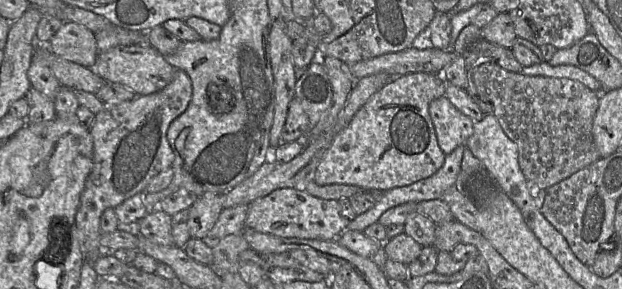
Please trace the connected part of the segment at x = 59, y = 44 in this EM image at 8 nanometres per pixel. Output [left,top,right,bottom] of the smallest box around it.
[47,21,99,69]

